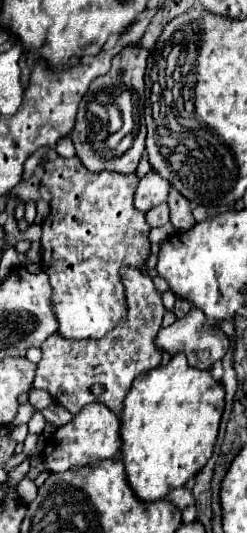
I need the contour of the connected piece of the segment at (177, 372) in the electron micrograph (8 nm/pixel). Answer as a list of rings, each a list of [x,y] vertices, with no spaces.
[[[172,356],[166,366],[158,366],[138,376],[124,400],[120,416],[122,460],[128,482],[140,500],[160,500],[178,486],[184,486],[212,456],[218,426],[224,412],[224,388],[210,372],[188,366],[186,356]]]

